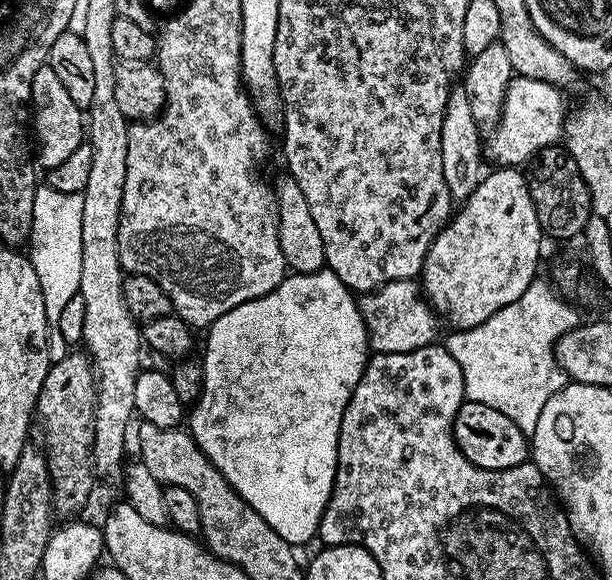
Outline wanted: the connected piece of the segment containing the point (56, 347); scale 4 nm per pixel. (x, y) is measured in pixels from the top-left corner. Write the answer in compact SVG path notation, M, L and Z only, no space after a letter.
M47 185L38 186L35 193L33 228L29 234L27 254L33 262L33 268L39 277L39 285L43 289L43 305L47 305L47 321L49 322L49 358L56 361L62 359L67 353L67 345L59 329L59 313L63 305L71 301L71 297L79 294L79 273L83 269L83 197L81 194L59 193L59 189L51 189Z

